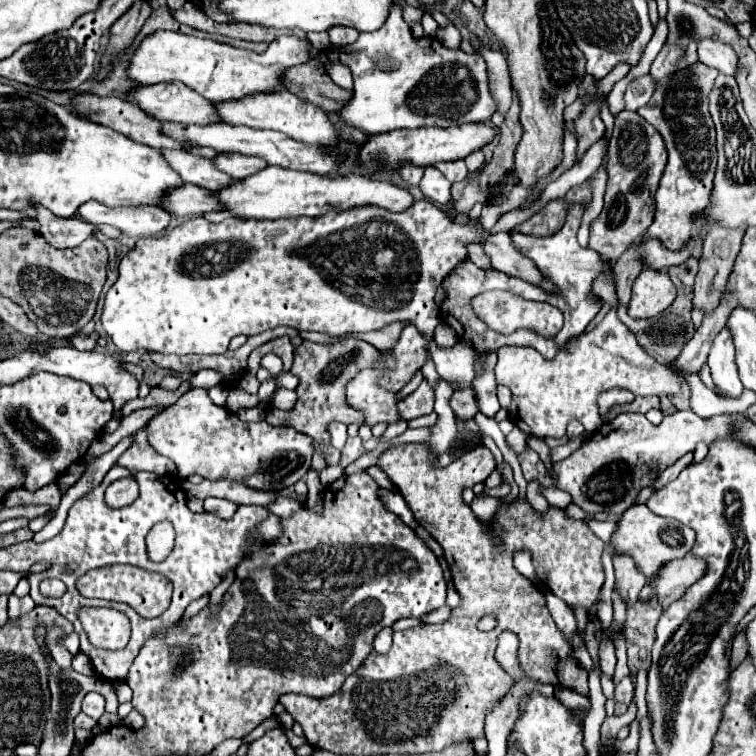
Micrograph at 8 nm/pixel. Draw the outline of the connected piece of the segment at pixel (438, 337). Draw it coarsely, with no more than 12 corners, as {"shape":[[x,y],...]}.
{"shape":[[445,323],[435,329],[439,347],[451,347],[458,342],[453,329]]}

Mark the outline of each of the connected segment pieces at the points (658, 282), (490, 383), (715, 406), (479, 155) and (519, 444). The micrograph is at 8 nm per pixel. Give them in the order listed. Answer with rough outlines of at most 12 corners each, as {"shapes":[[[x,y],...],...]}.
{"shapes":[[[643,267],[633,283],[631,317],[653,317],[675,299],[667,271]],[[493,369],[481,373],[477,399],[481,413],[495,417],[501,409]],[[689,377],[691,409],[701,417],[737,413],[729,397]],[[483,151],[468,155],[464,161],[468,170],[473,172],[485,163]],[[515,427],[505,439],[517,453],[523,451],[523,431]]]}

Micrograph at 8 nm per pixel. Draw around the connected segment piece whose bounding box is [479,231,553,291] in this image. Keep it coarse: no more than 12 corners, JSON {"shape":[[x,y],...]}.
{"shape":[[509,233],[479,241],[491,265],[553,291],[533,261],[523,257]]}

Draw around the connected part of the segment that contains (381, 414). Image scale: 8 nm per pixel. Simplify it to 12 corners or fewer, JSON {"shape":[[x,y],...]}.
{"shape":[[381,369],[347,385],[349,405],[367,423],[399,423],[399,393],[379,385]]}

